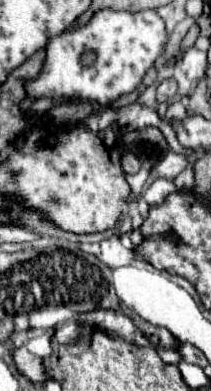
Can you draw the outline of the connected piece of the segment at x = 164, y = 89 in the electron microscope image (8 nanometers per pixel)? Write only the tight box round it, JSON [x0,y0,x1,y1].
[158,78,178,102]

